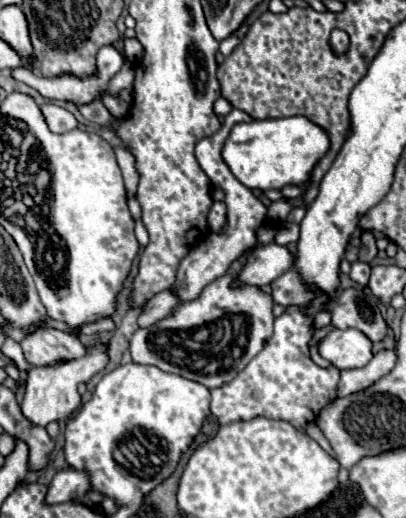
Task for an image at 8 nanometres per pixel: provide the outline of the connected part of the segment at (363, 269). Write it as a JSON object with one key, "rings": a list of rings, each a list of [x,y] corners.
{"rings":[[[354,262],[354,264],[352,264],[350,278],[352,278],[356,284],[366,286],[366,284],[368,284],[368,278],[370,278],[370,266],[364,264],[364,262]]]}

